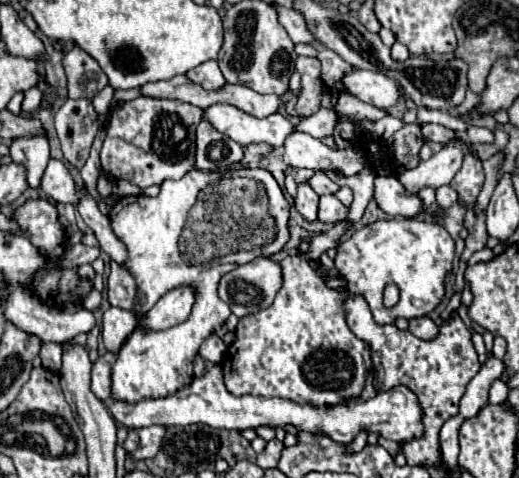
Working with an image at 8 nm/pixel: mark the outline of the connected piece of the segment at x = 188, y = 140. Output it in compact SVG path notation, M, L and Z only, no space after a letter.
M136 97L110 111L108 135L102 145L102 171L110 179L126 179L138 187L160 185L166 179L182 179L194 167L196 127L202 109L184 101Z

